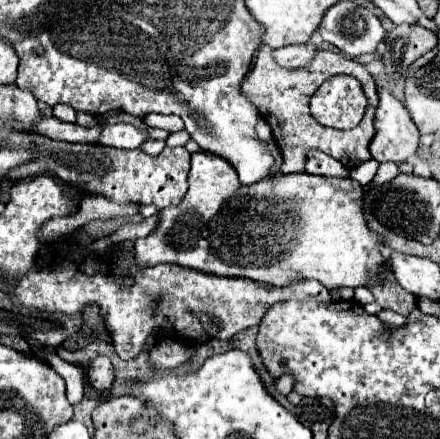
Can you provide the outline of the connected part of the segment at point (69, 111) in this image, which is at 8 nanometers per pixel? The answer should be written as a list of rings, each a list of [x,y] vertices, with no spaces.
[[[64,103],[54,107],[54,117],[60,119],[60,121],[66,121],[66,123],[76,123],[76,111],[70,105],[64,105]]]

